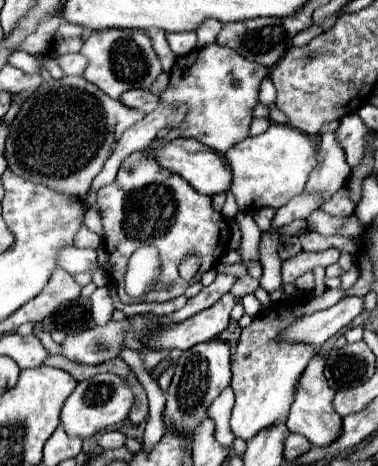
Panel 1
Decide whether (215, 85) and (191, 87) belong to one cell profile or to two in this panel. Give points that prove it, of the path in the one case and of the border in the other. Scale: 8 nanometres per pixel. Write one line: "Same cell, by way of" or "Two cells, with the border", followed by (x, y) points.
Same cell, by way of (197, 95)

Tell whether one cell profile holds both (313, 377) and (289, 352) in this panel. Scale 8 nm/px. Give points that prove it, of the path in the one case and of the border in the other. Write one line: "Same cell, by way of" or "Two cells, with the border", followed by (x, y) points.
Two cells, with the border (286, 420), (296, 396), (296, 387), (308, 363), (318, 353)

